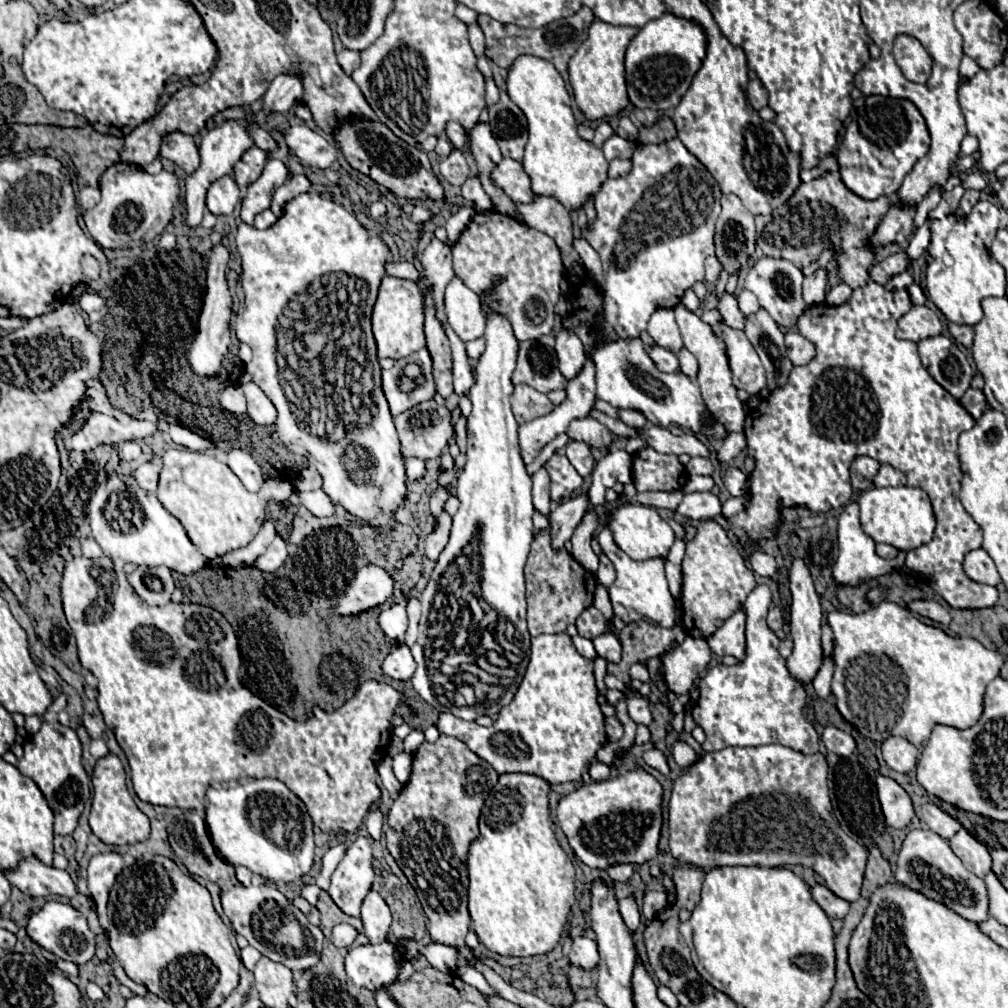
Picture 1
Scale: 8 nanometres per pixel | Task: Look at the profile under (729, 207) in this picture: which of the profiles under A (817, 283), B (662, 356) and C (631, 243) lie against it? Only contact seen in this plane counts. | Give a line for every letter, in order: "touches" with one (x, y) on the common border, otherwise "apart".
A: apart
B: apart
C: touches (719, 213)

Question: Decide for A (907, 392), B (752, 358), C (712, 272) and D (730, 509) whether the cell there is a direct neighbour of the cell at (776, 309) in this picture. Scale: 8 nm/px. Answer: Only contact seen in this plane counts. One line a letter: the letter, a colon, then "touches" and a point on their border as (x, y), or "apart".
A: touches (800, 315)
B: apart
C: apart
D: apart

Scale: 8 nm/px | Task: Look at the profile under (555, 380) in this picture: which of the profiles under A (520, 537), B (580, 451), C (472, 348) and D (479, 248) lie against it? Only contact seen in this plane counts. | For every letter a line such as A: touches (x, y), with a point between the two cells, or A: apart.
A: touches (515, 365)
B: apart
C: apart
D: touches (536, 339)

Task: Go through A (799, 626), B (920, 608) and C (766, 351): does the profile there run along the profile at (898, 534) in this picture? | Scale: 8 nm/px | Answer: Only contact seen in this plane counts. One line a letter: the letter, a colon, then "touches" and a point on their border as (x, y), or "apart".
A: apart
B: apart
C: apart

